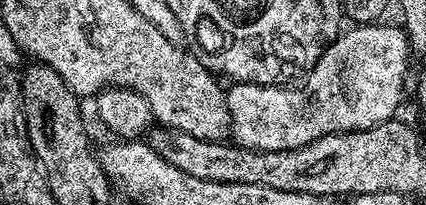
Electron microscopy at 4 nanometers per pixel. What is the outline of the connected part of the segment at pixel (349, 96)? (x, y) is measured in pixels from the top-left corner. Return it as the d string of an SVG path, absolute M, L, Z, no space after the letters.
M359 23L348 31L340 32L332 45L328 45L327 49L319 56L319 62L310 70L311 89L292 88L276 88L273 85L264 85L262 83L235 83L226 90L227 113L231 117L229 126L229 137L234 144L244 149L260 149L261 151L285 151L286 149L300 149L309 143L313 143L317 139L321 139L330 133L356 133L362 129L372 129L381 123L392 120L396 116L395 113L399 109L399 104L403 101L403 80L407 77L407 57L409 58L409 46L407 43L406 32L402 28L384 23Z

